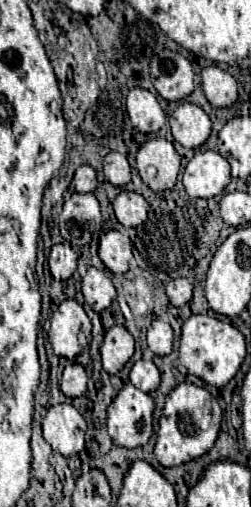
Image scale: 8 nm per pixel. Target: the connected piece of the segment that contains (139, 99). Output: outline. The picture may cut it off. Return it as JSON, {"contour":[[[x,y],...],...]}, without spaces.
{"contour":[[[132,88],[128,92],[126,110],[132,128],[140,134],[156,134],[166,124],[166,114],[162,112],[156,96],[144,88]]]}

